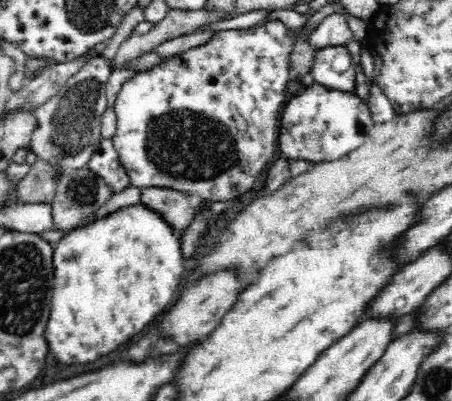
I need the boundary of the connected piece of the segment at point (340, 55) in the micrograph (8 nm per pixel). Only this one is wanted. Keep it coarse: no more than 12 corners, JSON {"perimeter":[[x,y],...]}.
{"perimeter":[[346,45],[314,51],[308,80],[353,92]]}

